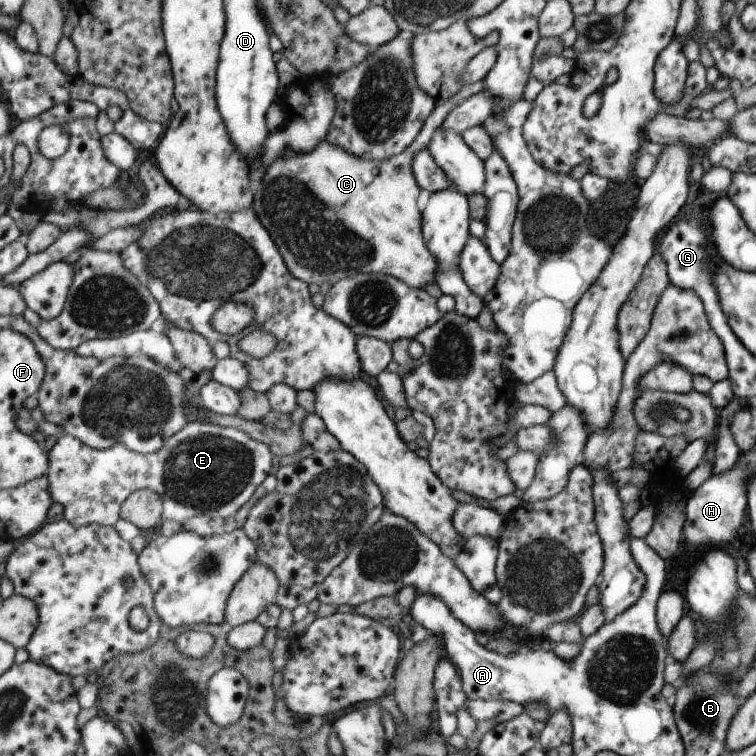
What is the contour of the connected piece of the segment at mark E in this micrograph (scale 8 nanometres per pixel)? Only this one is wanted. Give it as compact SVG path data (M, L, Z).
M204 421L185 424L179 432L165 440L159 450L151 454L134 451L122 442L115 444L113 448L97 450L70 434L58 438L48 453L47 478L52 496L64 506L63 517L77 528L93 523L114 527L120 522L125 500L141 489L151 489L163 498L161 520L183 523L196 515L225 519L235 515L252 498L255 488L263 482L265 476L275 469L275 459L265 444L253 440L241 430Z

